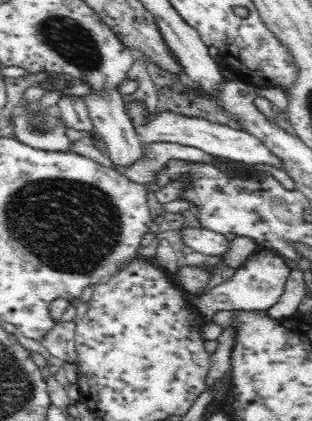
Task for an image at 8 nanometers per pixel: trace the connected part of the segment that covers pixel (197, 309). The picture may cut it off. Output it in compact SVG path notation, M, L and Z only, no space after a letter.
M262 244L257 247L256 258L239 263L230 280L218 282L218 284L212 281L211 284L204 285L197 291L190 291L190 289L180 281L178 273L174 274L174 272L169 272L167 269L164 269L164 267L162 267L161 270L163 270L165 280L181 294L185 306L187 306L189 312L197 318L198 322L208 322L218 310L228 310L232 307L264 307L264 309L268 310L268 308L280 298L290 269L282 264L282 261L278 255L273 252L272 248Z

